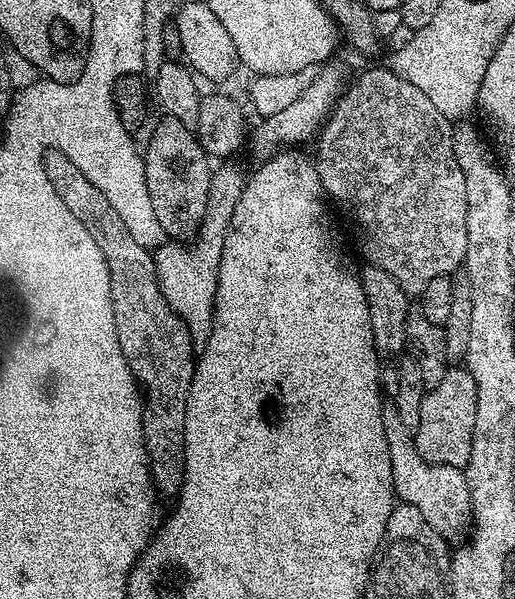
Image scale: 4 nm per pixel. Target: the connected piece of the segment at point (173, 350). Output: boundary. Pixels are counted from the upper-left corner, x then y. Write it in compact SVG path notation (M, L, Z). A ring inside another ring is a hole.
M49 153L45 174L59 199L67 205L67 211L87 227L99 251L103 251L109 268L109 298L119 351L125 356L127 367L140 383L143 394L141 430L145 433L149 480L158 494L176 498L185 478L185 404L195 364L192 335L160 293L153 266L154 254L135 243L127 227L123 227L123 219L119 219L115 207L107 203L103 191L99 191L67 155Z

